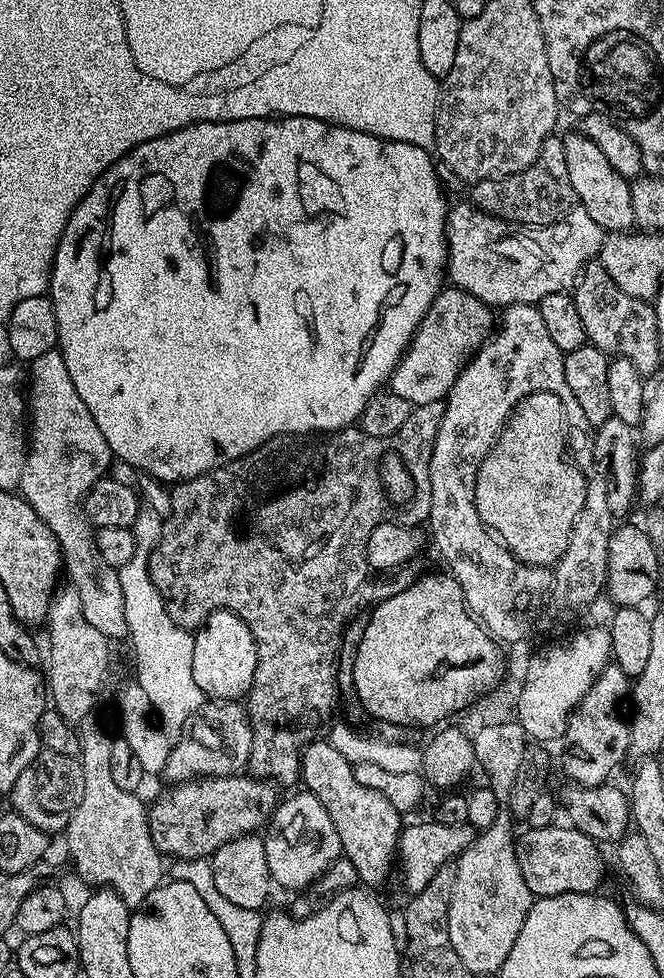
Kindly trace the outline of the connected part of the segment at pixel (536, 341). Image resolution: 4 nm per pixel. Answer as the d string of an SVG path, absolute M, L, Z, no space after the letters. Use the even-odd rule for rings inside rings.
M512 304L503 309L502 320L498 322L496 331L488 338L492 348L484 352L484 356L473 353L473 357L464 365L454 386L448 392L444 402L443 418L440 419L439 434L432 447L430 462L430 506L426 509L428 528L432 531L432 544L438 555L444 559L447 571L458 582L468 611L487 628L489 634L497 641L508 644L520 644L523 640L532 640L535 636L544 636L555 630L559 624L568 624L583 608L588 608L605 591L608 583L608 551L610 538L614 531L614 517L606 499L606 486L599 474L587 477L585 504L575 523L575 531L596 532L600 528L600 536L573 535L569 546L559 561L551 567L532 567L524 564L488 528L485 527L478 510L475 509L474 490L478 470L485 456L495 442L491 436L466 436L466 428L477 428L480 432L490 432L504 424L500 416L512 414L508 404L517 405L522 401L520 392L528 397L538 392L556 394L562 401L569 401L570 388L566 384L564 353L551 341L547 327L543 324L542 314L537 305Z

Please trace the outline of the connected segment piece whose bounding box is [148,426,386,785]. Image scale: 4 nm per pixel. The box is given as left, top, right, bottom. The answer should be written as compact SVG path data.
M359 426L341 428L339 432L320 434L315 438L309 438L304 434L275 436L274 439L255 448L250 454L239 456L237 460L230 460L227 464L218 466L201 476L179 481L173 487L176 489L172 492L172 513L163 521L160 539L157 540L156 547L152 549L152 554L148 557L148 569L154 586L158 586L158 594L162 594L166 610L178 626L195 630L204 623L204 619L210 613L218 610L238 614L238 618L246 622L256 647L256 677L246 697L246 715L248 725L252 728L252 745L247 771L264 782L275 782L280 785L292 784L296 780L297 783L301 779L300 758L305 746L312 743L313 740L321 739L327 733L334 720L332 711L336 712L338 708L336 665L341 636L348 621L354 615L356 595L359 594L364 579L370 575L366 554L370 534L377 526L385 523L380 514L382 514L382 500L386 500L386 494L380 492L378 488L376 474L372 470L372 460L374 460L372 454L356 452L358 466L356 468L352 466L354 452L350 450L368 448L366 440L370 437L372 436L363 432Z

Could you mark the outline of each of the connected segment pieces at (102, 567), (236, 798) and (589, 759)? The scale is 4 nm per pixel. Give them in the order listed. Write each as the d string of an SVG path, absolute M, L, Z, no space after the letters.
M58 350L47 352L30 362L32 368L32 388L30 384L30 439L28 457L22 470L22 478L18 485L19 495L50 526L54 538L60 543L60 558L63 571L68 572L70 586L82 598L82 612L86 614L86 622L99 630L109 641L116 642L129 635L126 626L126 598L122 598L122 582L120 573L106 558L102 558L102 550L98 550L96 541L97 529L84 513L84 496L111 469L114 457L106 438L102 438L102 430L98 430L98 422L94 422L94 414L86 410L86 402L78 395L74 382L70 379L70 370L66 370L66 362L62 362L62 354Z
M248 774L205 776L171 790L150 804L148 825L157 850L176 860L210 858L226 842L259 833L278 803L275 787Z
M616 663L603 668L590 690L568 715L568 725L562 737L564 744L564 772L571 783L581 788L593 788L609 783L612 771L619 766L628 750L628 720L620 717L616 707L630 696L630 677Z

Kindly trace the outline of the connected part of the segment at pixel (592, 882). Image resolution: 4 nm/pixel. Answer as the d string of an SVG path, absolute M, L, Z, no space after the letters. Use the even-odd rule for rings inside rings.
M553 826L550 828L523 829L524 833L515 837L515 848L518 867L521 870L523 881L532 892L533 897L557 896L558 894L582 894L583 892L595 893L596 888L604 880L604 856L600 853L601 845L592 837L582 834L571 826Z

